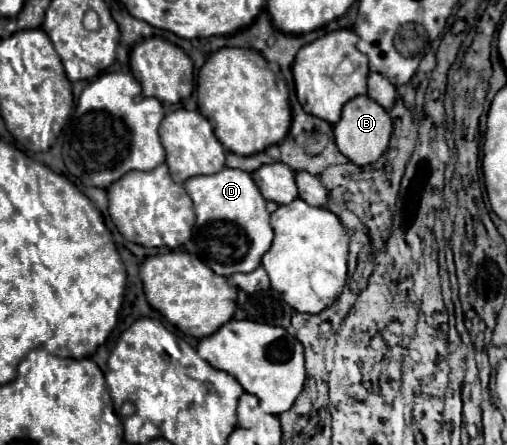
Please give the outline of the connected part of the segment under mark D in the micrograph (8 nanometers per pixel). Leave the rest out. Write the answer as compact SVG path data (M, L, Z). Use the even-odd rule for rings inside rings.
M224 167L222 171L206 177L192 177L184 183L190 199L194 201L196 225L192 241L198 247L198 257L218 275L230 277L232 273L254 271L264 253L272 245L272 227L268 223L270 213L266 211L266 199L252 181L250 173L242 169Z

